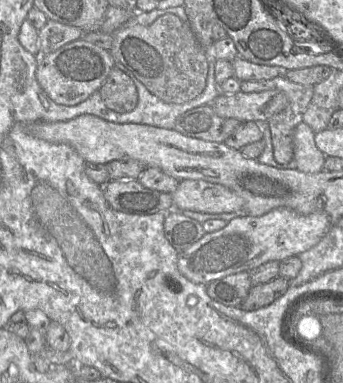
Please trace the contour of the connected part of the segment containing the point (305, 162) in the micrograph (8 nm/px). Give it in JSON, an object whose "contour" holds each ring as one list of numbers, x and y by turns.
{"contour":[[302,121,293,133,293,159,297,163,297,170,313,174,323,170,326,156,315,144,315,133]]}

